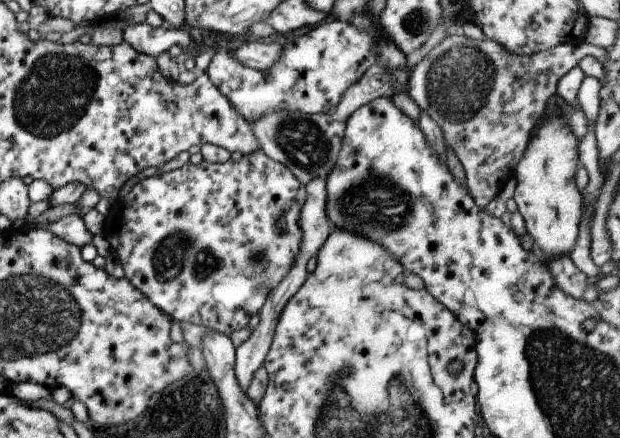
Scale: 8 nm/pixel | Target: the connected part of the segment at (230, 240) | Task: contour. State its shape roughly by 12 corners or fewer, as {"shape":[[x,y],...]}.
{"shape":[[261,150],[139,180],[101,235],[225,334],[291,271],[304,185]]}

